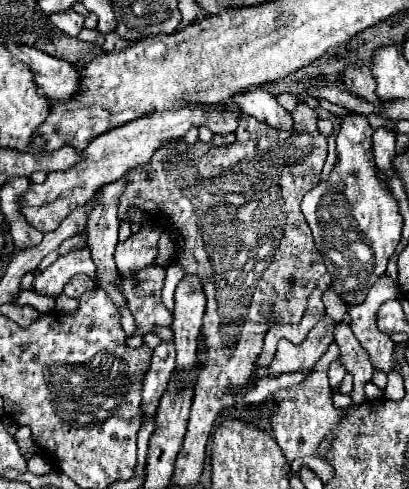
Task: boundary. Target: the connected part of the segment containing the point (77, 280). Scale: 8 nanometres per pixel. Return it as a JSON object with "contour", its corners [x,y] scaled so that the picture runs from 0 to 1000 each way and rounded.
{"contour":[[[188,560],[183,569],[174,569],[174,577],[159,585],[154,597],[159,597],[164,605],[174,605],[174,609],[193,609],[203,597],[227,593],[227,589],[237,589],[237,585],[232,585],[232,577],[227,577],[218,564]]]}

